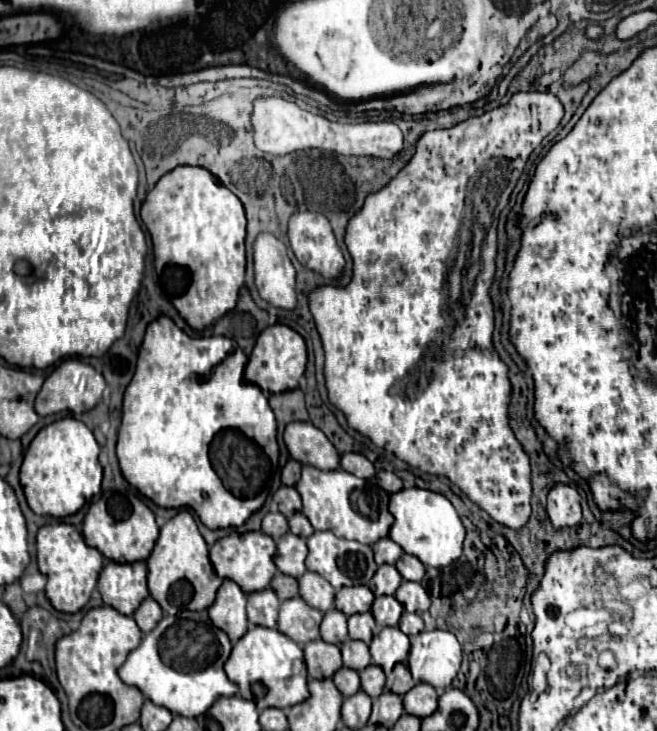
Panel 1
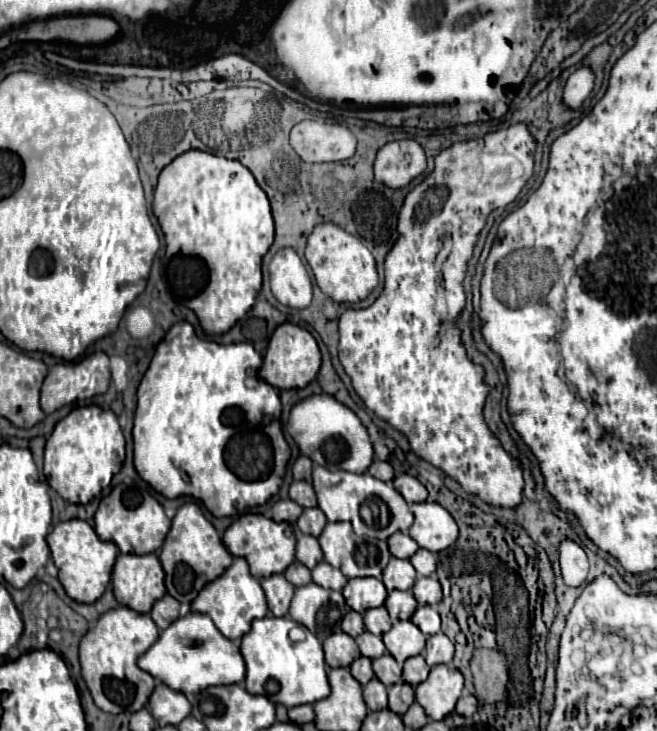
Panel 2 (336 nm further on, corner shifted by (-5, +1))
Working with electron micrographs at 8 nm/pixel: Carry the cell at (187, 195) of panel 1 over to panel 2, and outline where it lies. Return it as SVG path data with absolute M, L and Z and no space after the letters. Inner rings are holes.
M188 150L160 172L152 208L166 234L164 262L174 300L196 312L204 332L228 332L254 306L262 288L262 256L274 242L266 192L238 160Z

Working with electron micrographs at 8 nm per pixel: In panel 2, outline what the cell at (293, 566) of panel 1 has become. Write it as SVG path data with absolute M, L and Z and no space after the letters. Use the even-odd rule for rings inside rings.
M300 534L298 544L296 544L296 560L312 570L322 560L322 548L318 544L318 538Z

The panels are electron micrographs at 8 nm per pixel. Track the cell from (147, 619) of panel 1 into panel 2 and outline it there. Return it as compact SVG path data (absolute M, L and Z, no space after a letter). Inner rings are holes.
M166 594L156 602L156 606L152 606L150 616L160 630L166 630L180 616L180 602L176 602L176 598Z

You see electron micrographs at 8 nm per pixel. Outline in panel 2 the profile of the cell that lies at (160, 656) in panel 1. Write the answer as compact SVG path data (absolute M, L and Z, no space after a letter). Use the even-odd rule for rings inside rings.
M188 612L162 630L152 648L138 658L138 666L162 680L166 686L172 686L172 690L184 694L196 694L208 686L240 684L244 680L244 658L240 648L232 640L224 638L206 614L198 612Z

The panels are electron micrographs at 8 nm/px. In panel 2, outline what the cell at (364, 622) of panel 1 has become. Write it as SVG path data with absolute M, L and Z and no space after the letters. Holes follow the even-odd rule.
M384 606L380 608L372 608L372 610L366 610L364 612L364 626L368 632L376 634L376 636L382 636L390 630L392 622L390 622L390 616L388 616L388 610Z

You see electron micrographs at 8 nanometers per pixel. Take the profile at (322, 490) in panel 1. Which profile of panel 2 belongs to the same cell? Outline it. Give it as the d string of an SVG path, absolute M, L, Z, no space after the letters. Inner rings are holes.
M314 466L312 484L318 496L318 508L326 514L330 522L350 522L354 532L360 536L388 540L394 532L408 532L412 526L412 512L400 492L390 484L378 478L372 478L368 472L330 472L324 466Z

